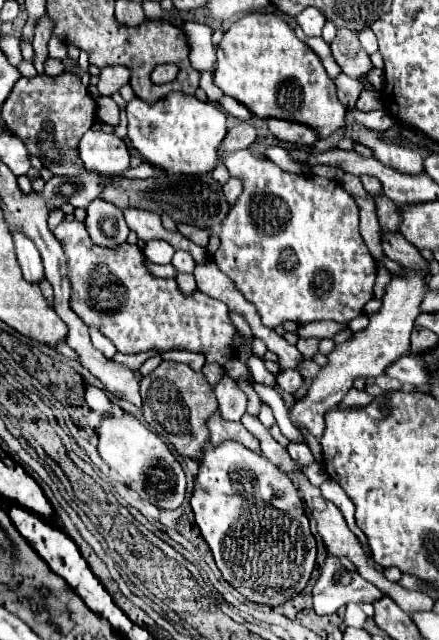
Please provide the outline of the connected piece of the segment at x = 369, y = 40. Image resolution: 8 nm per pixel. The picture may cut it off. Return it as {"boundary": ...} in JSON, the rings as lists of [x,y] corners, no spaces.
{"boundary":[[[367,28],[367,30],[359,32],[359,40],[361,40],[361,46],[365,48],[365,52],[367,52],[367,54],[377,52],[377,38],[375,38],[375,34],[373,34],[373,30],[371,30],[371,28]]]}

